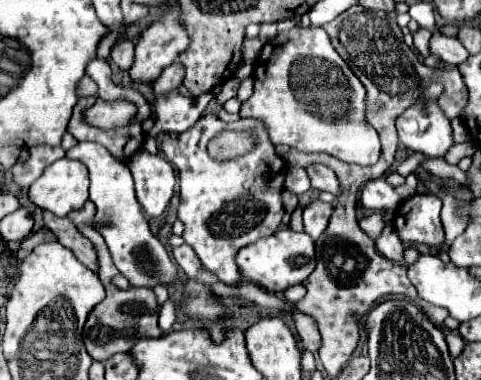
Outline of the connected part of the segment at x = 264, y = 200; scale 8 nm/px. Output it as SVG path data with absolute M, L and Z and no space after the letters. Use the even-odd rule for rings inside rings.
M208 113L204 115L190 131L186 133L166 133L162 139L162 151L166 159L180 171L180 207L178 207L178 219L184 223L184 241L196 251L200 257L202 265L206 271L216 275L222 283L230 287L238 287L242 283L240 267L236 267L236 251L240 247L246 247L248 243L254 243L262 237L272 235L284 215L282 209L282 199L280 193L284 191L284 175L286 175L286 163L274 153L274 147L268 139L268 133L260 121L254 121L254 118L240 118L233 123L224 123L216 115ZM248 129L254 133L256 147L240 157L228 159L228 161L218 161L208 155L208 143L220 135L224 130L242 131Z

